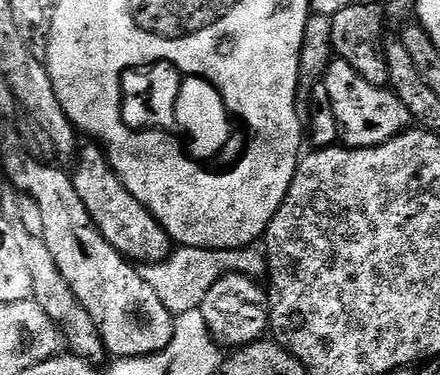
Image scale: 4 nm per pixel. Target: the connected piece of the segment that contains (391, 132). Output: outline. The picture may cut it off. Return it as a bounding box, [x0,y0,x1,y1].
[331,56,413,148]

